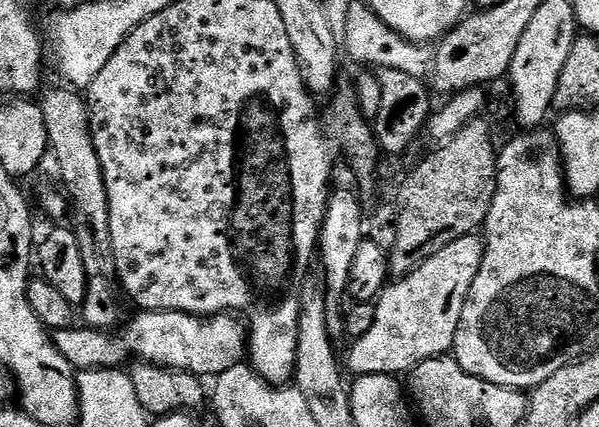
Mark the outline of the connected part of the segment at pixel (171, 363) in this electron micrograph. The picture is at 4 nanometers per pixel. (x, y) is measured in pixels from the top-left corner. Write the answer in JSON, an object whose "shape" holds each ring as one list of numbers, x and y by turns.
{"shape":[[144,310,136,315,131,323,128,321,118,332,92,330,86,324,76,324,73,328,54,331,53,341,61,356,65,356,65,360,69,360,69,364,79,372,118,370,126,367,132,360,138,360,140,363,151,363,169,370,183,370,186,374,195,374,198,378,211,380,221,372,229,372,229,368,244,365,248,357,249,330,234,313,200,316,176,310]]}

